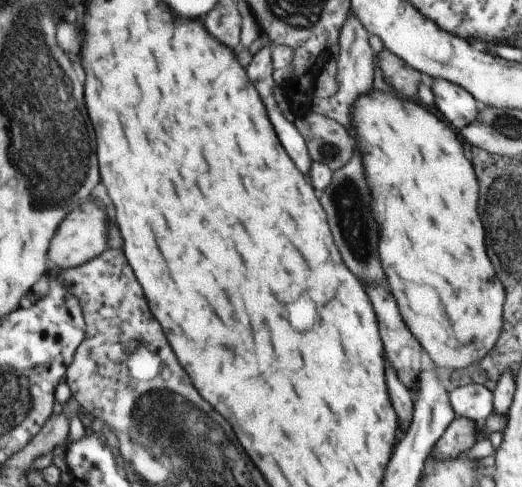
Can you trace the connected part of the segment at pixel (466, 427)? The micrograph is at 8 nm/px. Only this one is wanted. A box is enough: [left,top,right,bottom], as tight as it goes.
[432,416,479,460]

